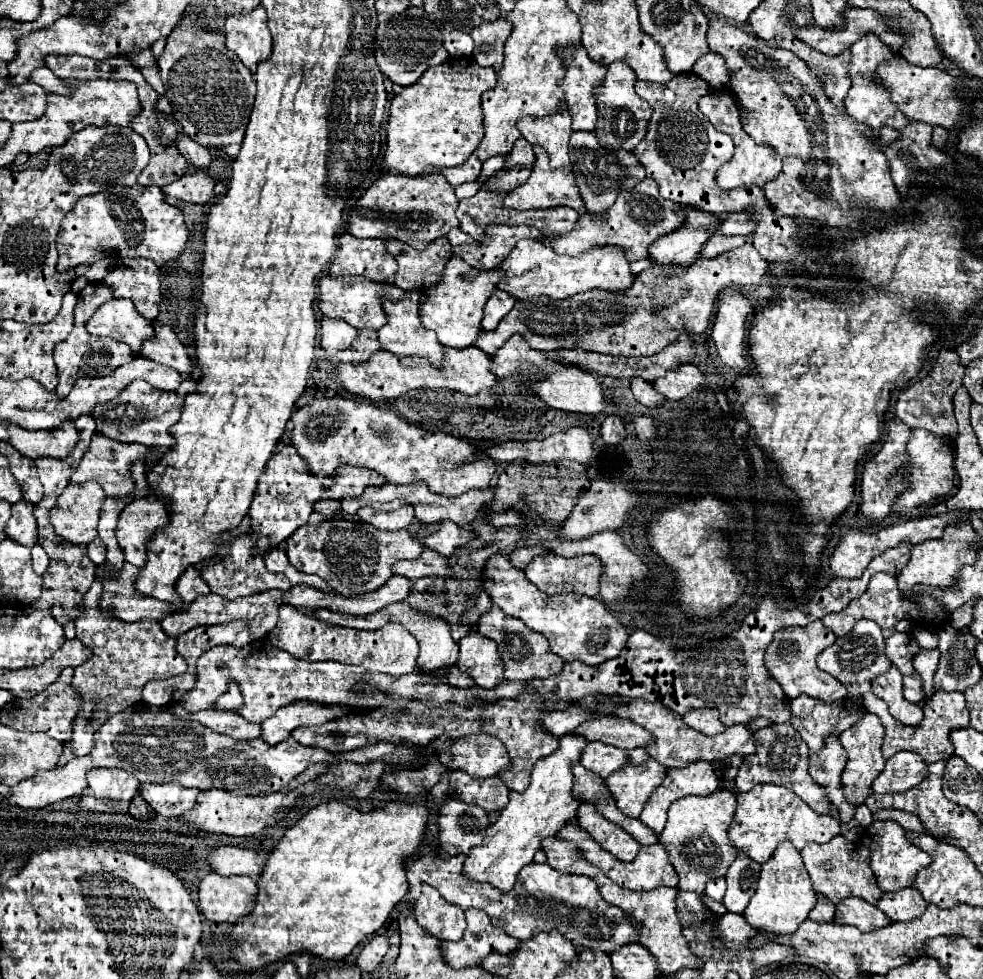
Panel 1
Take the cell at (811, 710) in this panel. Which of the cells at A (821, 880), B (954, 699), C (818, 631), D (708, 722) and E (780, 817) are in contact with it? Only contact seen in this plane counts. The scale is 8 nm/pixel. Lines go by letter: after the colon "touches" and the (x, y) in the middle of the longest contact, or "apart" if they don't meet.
A: apart
B: touches (863, 706)
C: touches (818, 699)
D: apart
E: apart

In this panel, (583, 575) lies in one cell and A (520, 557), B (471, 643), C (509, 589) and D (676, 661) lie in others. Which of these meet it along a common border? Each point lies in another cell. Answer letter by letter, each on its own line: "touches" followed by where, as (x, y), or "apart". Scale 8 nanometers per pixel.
A: touches (535, 555)
B: apart
C: touches (554, 594)
D: apart

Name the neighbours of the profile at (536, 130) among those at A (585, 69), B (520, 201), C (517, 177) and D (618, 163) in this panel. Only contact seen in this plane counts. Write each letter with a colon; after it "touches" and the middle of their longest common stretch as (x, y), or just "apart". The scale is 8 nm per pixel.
A: touches (571, 119)
B: touches (549, 157)
C: apart
D: touches (568, 149)

